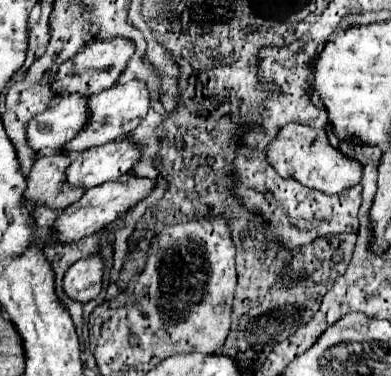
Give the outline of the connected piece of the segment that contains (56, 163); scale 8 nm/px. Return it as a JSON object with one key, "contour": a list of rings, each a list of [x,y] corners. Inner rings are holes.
{"contour":[[[56,150],[50,156],[38,158],[28,176],[28,188],[24,192],[28,202],[46,204],[54,210],[62,210],[68,204],[76,202],[84,188],[72,188],[72,184],[64,184],[64,170],[68,170],[70,156]]]}

